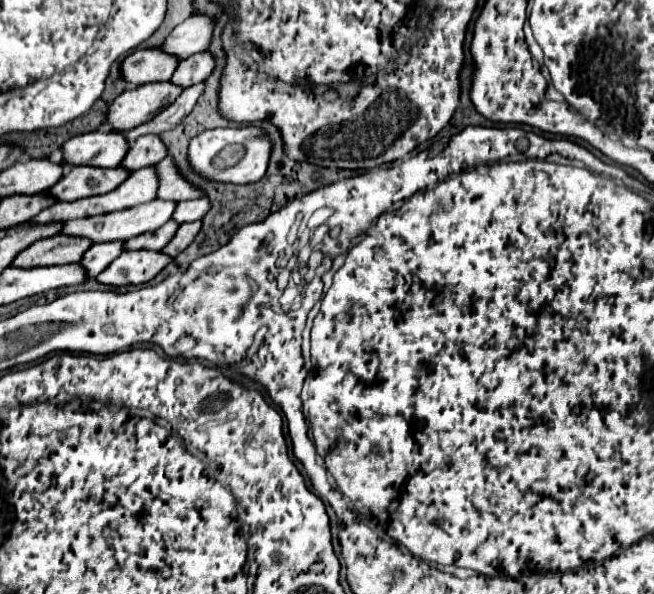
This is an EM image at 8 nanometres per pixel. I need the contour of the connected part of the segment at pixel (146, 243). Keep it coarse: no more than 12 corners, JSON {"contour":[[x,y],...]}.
{"contour":[[169,220],[123,244],[123,250],[161,250],[177,232]]}

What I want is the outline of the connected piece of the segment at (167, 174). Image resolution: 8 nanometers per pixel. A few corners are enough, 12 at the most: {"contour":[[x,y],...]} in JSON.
{"contour":[[171,156],[157,162],[159,200],[203,196],[179,176]]}

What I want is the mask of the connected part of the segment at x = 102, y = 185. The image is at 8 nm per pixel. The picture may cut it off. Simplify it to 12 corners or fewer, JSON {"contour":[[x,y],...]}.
{"contour":[[75,166],[49,188],[57,202],[73,202],[117,188],[125,168]]}

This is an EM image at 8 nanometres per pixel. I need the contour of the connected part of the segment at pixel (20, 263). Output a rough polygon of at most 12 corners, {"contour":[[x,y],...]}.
{"contour":[[51,236],[19,252],[11,266],[79,262],[89,240]]}

